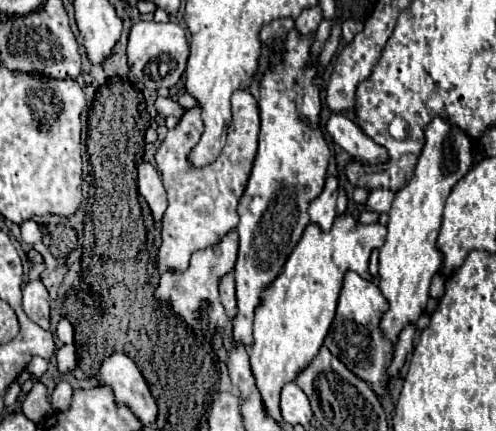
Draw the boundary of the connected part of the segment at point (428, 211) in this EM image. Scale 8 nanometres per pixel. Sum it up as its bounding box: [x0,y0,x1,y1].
[379,118,471,344]

